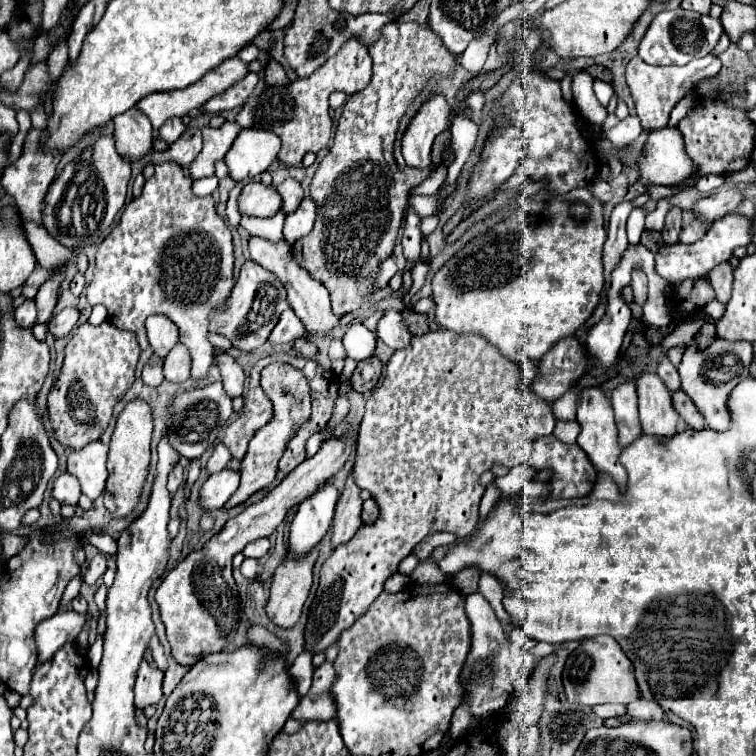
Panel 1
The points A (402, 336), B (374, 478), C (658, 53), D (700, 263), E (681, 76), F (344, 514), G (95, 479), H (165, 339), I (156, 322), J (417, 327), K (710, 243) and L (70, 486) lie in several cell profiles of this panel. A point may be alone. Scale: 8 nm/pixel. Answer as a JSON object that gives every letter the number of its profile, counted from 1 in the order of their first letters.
{"A":1,"B":2,"C":3,"D":4,"E":5,"F":6,"G":7,"H":8,"I":8,"J":9,"K":4,"L":10}

